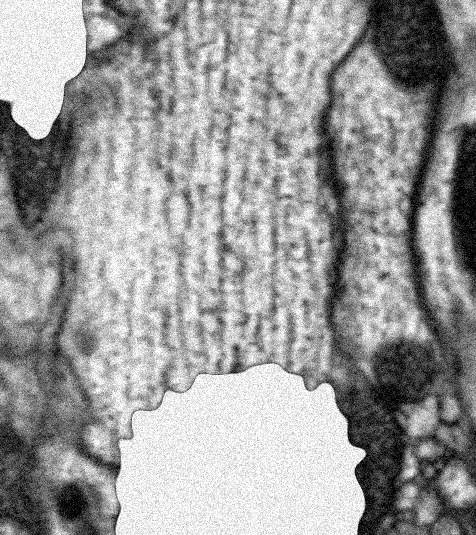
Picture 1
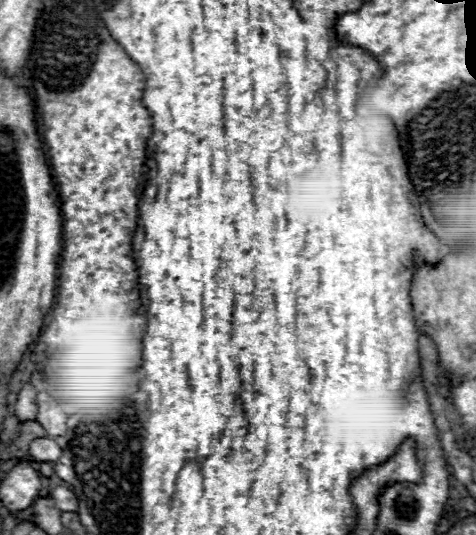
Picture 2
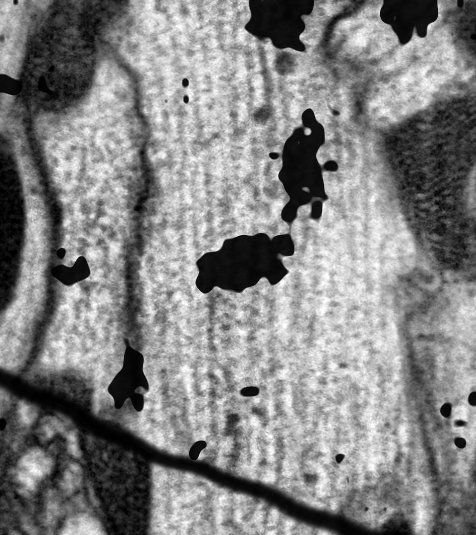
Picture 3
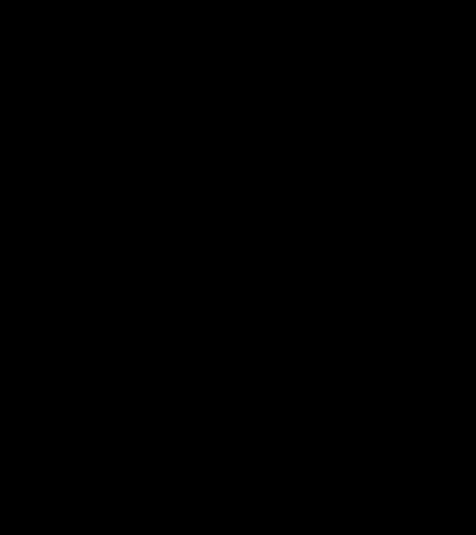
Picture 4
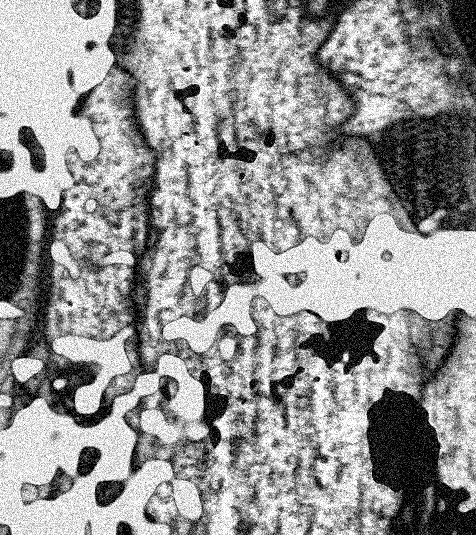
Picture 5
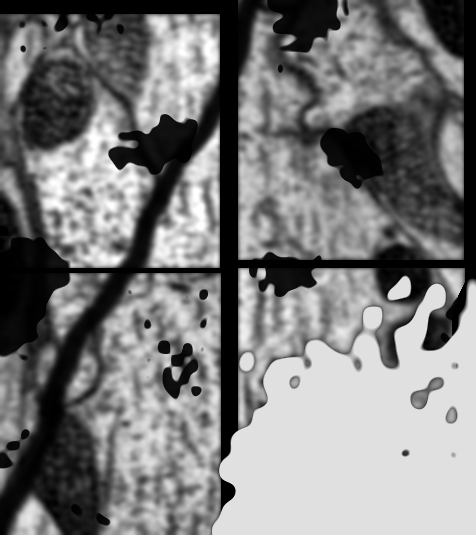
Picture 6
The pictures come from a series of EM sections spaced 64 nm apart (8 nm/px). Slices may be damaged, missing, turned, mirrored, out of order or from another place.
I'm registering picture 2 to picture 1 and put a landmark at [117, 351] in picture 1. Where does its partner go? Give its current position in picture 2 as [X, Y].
[358, 351]

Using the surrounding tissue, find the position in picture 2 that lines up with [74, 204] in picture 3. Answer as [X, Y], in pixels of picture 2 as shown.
[77, 195]

